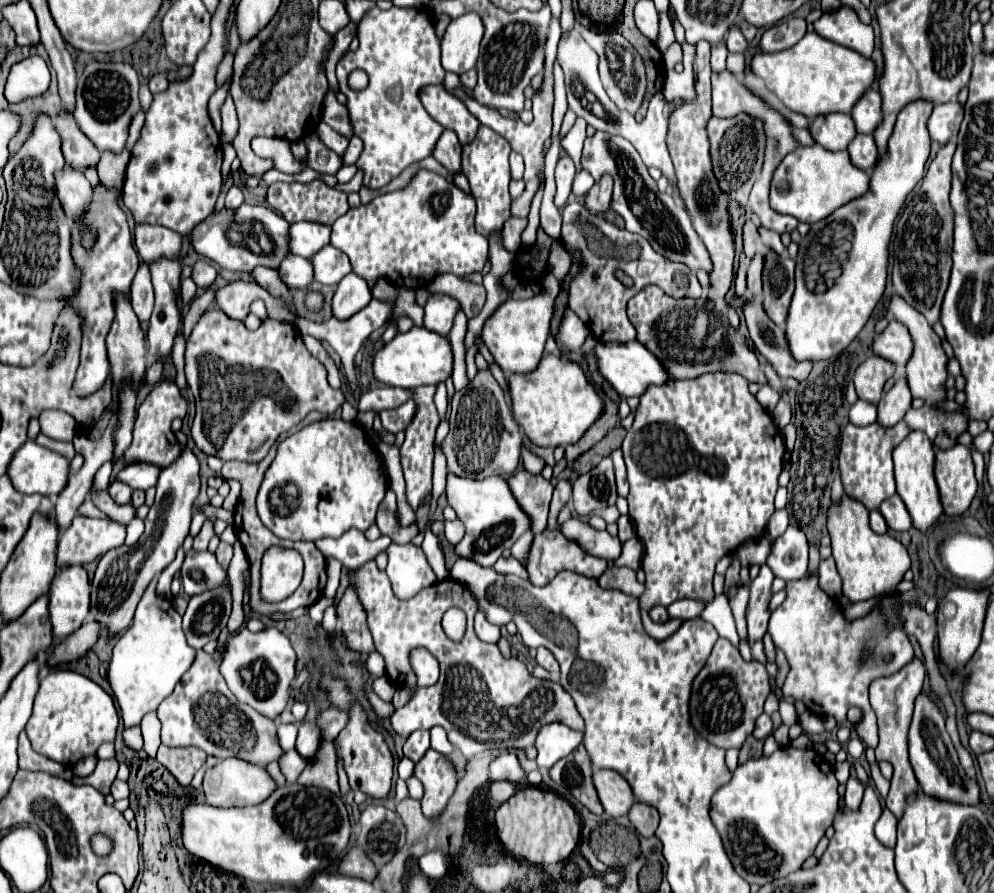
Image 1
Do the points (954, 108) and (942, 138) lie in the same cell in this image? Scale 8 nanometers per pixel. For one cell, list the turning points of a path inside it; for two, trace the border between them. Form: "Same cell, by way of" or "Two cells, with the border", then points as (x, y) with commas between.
Same cell, by way of (942, 136)

